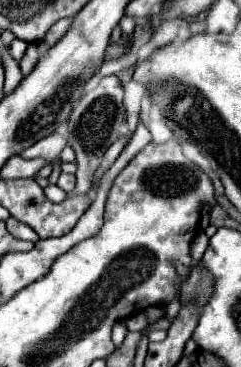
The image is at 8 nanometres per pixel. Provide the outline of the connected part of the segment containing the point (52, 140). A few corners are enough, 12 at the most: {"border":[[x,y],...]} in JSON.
{"border":[[53,133],[23,149],[23,159],[45,157],[55,161],[65,137]]}

